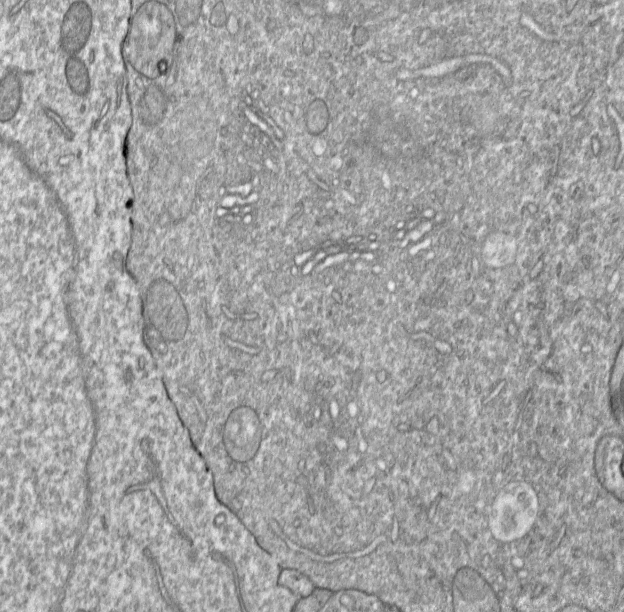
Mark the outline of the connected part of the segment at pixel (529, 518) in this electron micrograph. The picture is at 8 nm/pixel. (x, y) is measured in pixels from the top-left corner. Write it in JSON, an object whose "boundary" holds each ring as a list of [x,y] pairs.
{"boundary":[[[528,482],[503,487],[488,510],[488,526],[495,539],[512,542],[533,527],[539,510],[537,494]]]}

